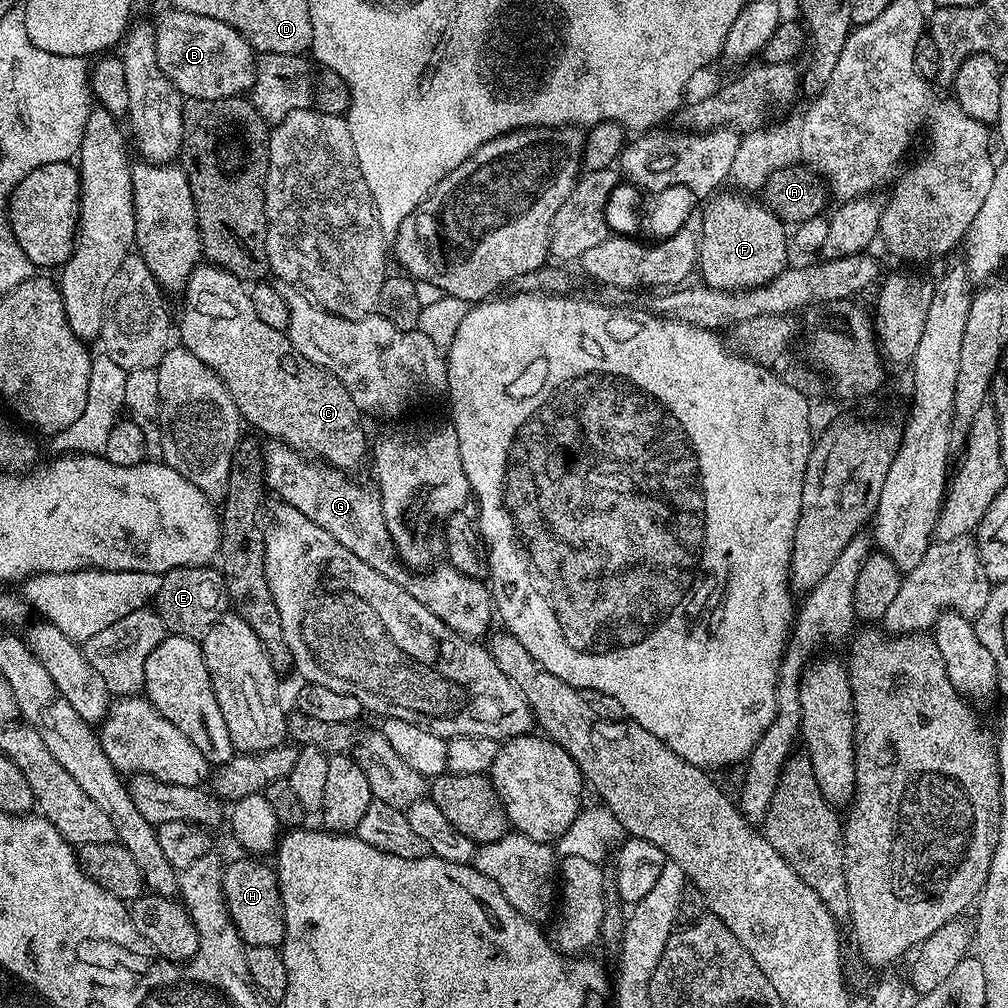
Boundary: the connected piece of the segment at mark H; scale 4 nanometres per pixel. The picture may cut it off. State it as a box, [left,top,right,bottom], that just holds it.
[223,857,284,948]

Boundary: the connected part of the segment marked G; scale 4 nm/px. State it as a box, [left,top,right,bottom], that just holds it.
[262,439,406,581]

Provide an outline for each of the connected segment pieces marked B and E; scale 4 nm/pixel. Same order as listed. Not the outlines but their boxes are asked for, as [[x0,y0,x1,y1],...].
[[156,7,258,100],[154,565,228,639]]

